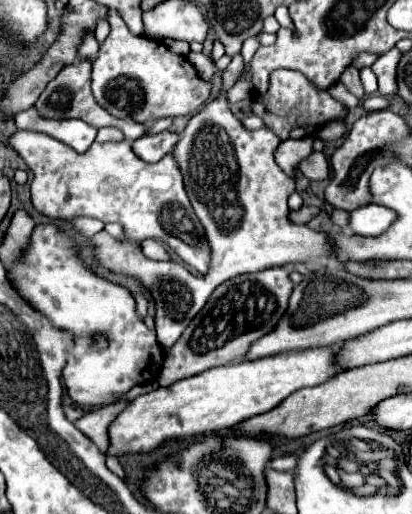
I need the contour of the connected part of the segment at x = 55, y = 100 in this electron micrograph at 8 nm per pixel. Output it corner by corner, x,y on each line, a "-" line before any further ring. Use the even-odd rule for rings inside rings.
78,57
72,65
64,67
56,75
54,81
48,83
48,87
40,95
40,101
34,105
34,109
40,111
40,115
44,115
48,119
82,119
82,121
90,123
92,127
96,127
96,129
100,129
100,127
120,127
124,137
130,139
130,141
142,137
146,125
140,125
132,119
116,119
94,101
94,95
92,95
92,89
90,89
90,71
92,71
90,59

